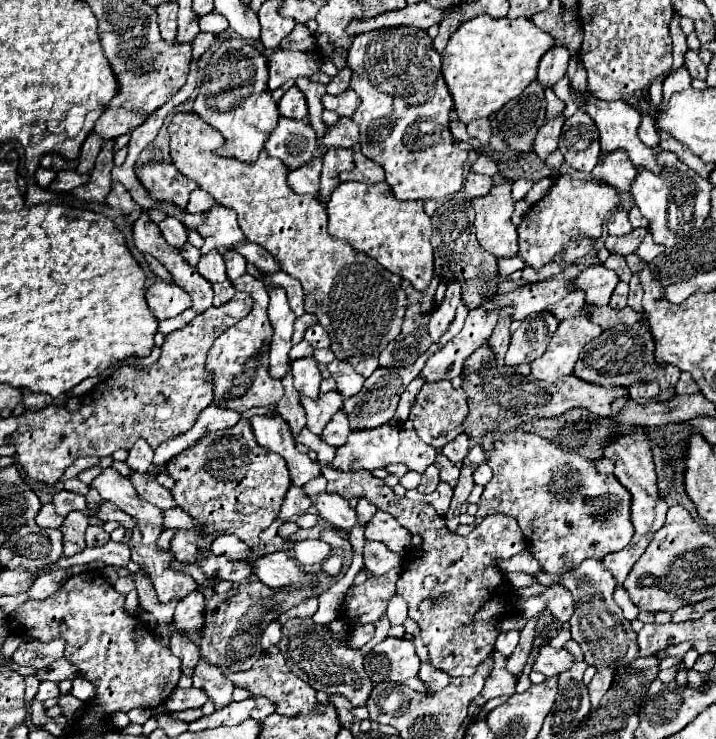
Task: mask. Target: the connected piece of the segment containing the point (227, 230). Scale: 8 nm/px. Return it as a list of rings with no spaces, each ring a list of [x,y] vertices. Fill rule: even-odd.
[[[213,206],[209,210],[209,218],[197,228],[197,232],[205,240],[205,244],[199,248],[203,255],[213,248],[237,250],[237,246],[247,240],[237,224],[237,214],[231,214],[231,210],[225,206]]]

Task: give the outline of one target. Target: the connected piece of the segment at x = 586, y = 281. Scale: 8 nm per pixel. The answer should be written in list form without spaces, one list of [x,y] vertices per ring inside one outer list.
[[[593,264],[577,276],[573,290],[583,290],[585,302],[595,304],[595,308],[597,308],[597,306],[607,304],[607,300],[617,284],[619,284],[619,276],[615,270],[609,270],[603,264]]]

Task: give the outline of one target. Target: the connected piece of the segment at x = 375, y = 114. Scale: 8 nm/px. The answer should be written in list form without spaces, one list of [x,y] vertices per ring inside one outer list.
[[[395,26],[395,28],[381,28],[381,30],[373,30],[373,32],[363,32],[359,36],[353,38],[353,44],[349,48],[349,54],[347,54],[347,66],[351,68],[353,76],[351,76],[351,90],[357,92],[357,96],[361,98],[361,104],[359,108],[355,110],[355,114],[351,116],[351,120],[359,126],[361,130],[361,152],[375,160],[377,164],[383,166],[385,170],[385,180],[387,184],[393,188],[393,194],[399,198],[399,200],[441,200],[441,198],[453,198],[453,194],[457,194],[461,188],[463,188],[463,166],[465,166],[465,160],[467,160],[467,152],[461,150],[459,146],[453,146],[453,136],[449,132],[449,112],[453,108],[451,104],[451,94],[447,92],[447,86],[443,84],[443,76],[439,72],[441,68],[441,56],[439,52],[433,48],[433,40],[429,38],[429,34],[425,30],[419,30],[419,28],[409,28],[409,26]]]

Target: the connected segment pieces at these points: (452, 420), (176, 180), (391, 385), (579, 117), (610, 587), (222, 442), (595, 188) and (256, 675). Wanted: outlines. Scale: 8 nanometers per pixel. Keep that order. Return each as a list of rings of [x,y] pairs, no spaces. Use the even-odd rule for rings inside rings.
[[[439,380],[439,382],[425,382],[421,392],[417,394],[409,418],[415,424],[415,430],[419,438],[433,448],[445,446],[449,440],[453,440],[459,432],[463,432],[461,422],[467,416],[467,402],[465,402],[465,392],[461,388],[453,388],[451,382]]]
[[[171,162],[141,164],[135,172],[139,182],[149,190],[153,198],[171,200],[179,208],[187,208],[191,192],[199,188],[195,180],[185,178]]]
[[[461,302],[461,304],[457,306],[455,318],[453,318],[453,322],[451,322],[451,328],[445,332],[445,336],[441,336],[439,342],[435,342],[427,352],[423,352],[423,356],[419,356],[419,358],[415,360],[415,364],[411,364],[411,366],[407,366],[407,368],[377,368],[377,370],[365,380],[365,386],[361,388],[359,396],[351,396],[351,398],[345,400],[343,410],[351,416],[351,430],[355,430],[355,428],[377,428],[379,424],[385,424],[385,422],[389,422],[389,420],[393,418],[393,414],[395,414],[395,410],[397,410],[397,402],[399,402],[401,394],[405,392],[407,384],[423,370],[423,366],[425,366],[425,362],[427,362],[427,358],[429,358],[431,354],[435,354],[435,352],[437,352],[439,348],[443,348],[453,336],[457,336],[457,334],[461,332],[463,322],[465,322],[465,318],[467,318],[467,312],[469,312],[469,308],[465,308],[465,304]]]
[[[577,110],[565,120],[559,136],[559,150],[565,156],[565,162],[575,170],[591,172],[597,164],[601,152],[599,132],[595,122],[583,110]]]
[[[585,560],[575,572],[563,574],[561,584],[575,598],[575,614],[571,616],[571,638],[581,646],[584,661],[596,668],[626,666],[639,658],[637,634],[623,618],[621,608],[613,600],[615,578],[603,568],[601,560]]]
[[[245,418],[225,428],[215,440],[213,434],[207,434],[199,444],[173,456],[167,464],[167,474],[175,478],[171,494],[177,506],[193,520],[207,520],[197,526],[197,532],[215,534],[221,530],[237,536],[251,550],[259,546],[259,534],[277,518],[285,492],[291,486],[285,460],[257,444]]]
[[[559,176],[549,192],[529,208],[517,226],[519,232],[519,258],[531,268],[543,268],[553,262],[559,252],[567,248],[571,240],[581,234],[599,238],[603,232],[603,218],[619,204],[619,196],[613,186],[597,184],[593,180],[579,180],[571,176]]]
[[[277,646],[265,650],[251,670],[239,672],[237,678],[231,678],[231,682],[235,686],[247,688],[255,696],[267,696],[271,702],[277,704],[277,712],[283,716],[313,716],[317,712],[317,704],[319,704],[317,692],[307,682],[291,674]]]

